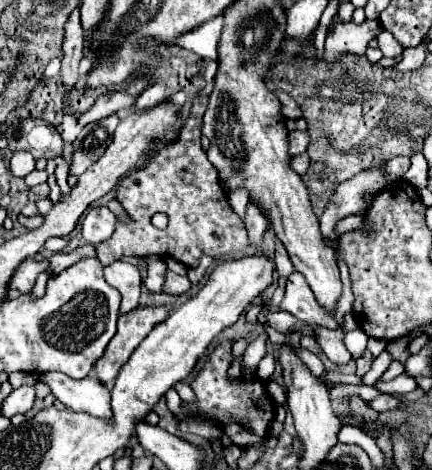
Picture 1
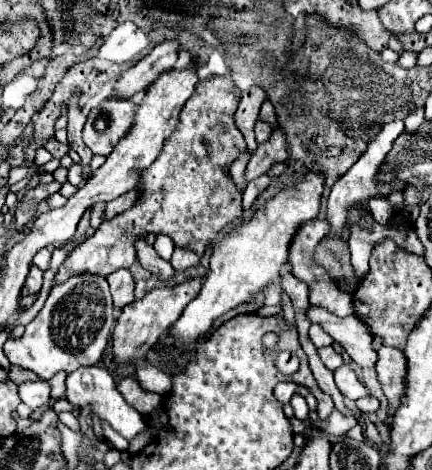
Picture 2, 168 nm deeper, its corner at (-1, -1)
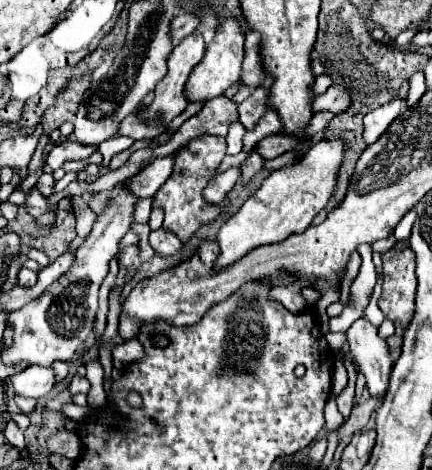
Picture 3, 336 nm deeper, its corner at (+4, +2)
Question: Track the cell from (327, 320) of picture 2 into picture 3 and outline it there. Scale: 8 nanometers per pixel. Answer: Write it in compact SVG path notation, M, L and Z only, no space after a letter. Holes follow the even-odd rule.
M368 319L354 321L346 335L350 343L350 357L366 377L368 393L382 399L394 367L386 339L378 337L378 329Z

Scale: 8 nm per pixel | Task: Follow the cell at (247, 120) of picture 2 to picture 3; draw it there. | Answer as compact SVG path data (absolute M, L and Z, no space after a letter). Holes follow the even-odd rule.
M214 97L206 101L202 111L194 117L190 117L174 135L170 141L166 141L160 147L148 149L148 157L156 159L156 155L170 155L176 149L188 145L188 141L202 137L202 135L220 135L224 137L228 133L228 125L238 119L236 105L228 97Z

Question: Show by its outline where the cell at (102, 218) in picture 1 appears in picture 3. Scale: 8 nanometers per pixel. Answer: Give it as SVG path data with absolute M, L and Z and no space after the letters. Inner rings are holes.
M174 155L154 159L144 171L140 171L140 179L132 183L132 187L136 187L136 195L140 195L140 199L154 197L154 193L172 175L172 169L174 169Z

